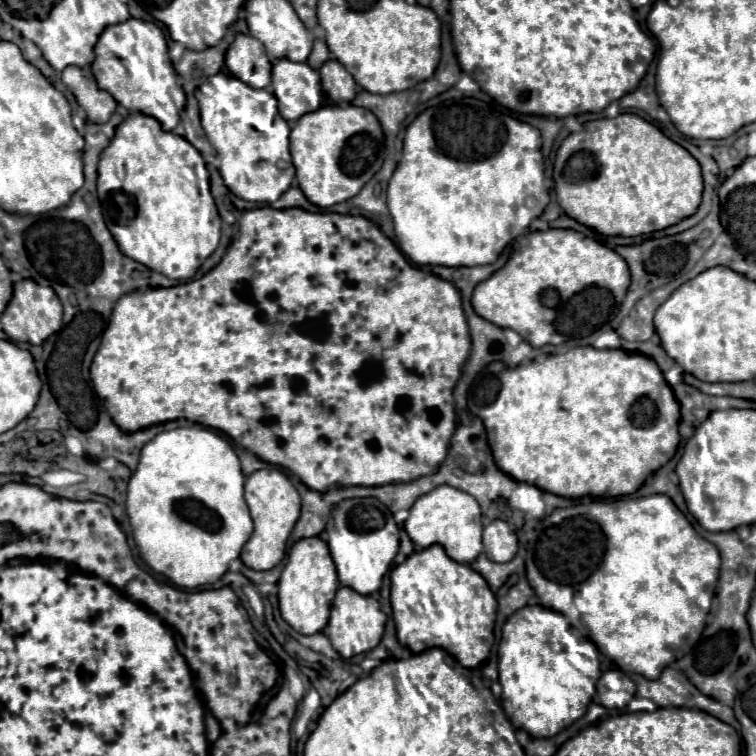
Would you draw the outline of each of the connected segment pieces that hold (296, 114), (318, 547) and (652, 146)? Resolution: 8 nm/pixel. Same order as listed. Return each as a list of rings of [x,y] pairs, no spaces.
[[[280,59],[274,63],[271,91],[278,99],[278,111],[286,121],[296,121],[304,113],[316,111],[322,105],[320,75],[306,63]]]
[[[320,537],[300,539],[292,545],[288,553],[288,563],[278,581],[278,599],[280,599],[280,613],[292,629],[302,635],[314,635],[322,631],[328,623],[330,603],[338,589],[338,575],[330,555],[328,545]]]
[[[620,113],[614,119],[588,121],[580,131],[570,133],[562,141],[554,161],[554,191],[558,205],[578,223],[600,235],[636,237],[666,229],[696,213],[702,199],[702,171],[700,163],[656,125],[632,113]]]

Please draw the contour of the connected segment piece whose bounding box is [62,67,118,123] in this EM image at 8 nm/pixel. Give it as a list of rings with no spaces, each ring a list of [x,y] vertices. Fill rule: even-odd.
[[[66,67],[62,81],[74,93],[78,105],[86,111],[92,123],[106,123],[116,111],[114,97],[96,85],[96,79],[88,67]]]

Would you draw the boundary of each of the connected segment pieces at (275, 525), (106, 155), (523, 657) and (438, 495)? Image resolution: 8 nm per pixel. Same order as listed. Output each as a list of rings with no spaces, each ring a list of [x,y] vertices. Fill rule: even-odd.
[[[260,469],[246,477],[246,503],[254,519],[254,533],[242,547],[240,559],[254,571],[268,571],[284,559],[286,539],[300,517],[300,495],[280,469]]]
[[[132,113],[132,115],[128,115],[128,117],[116,127],[114,139],[112,139],[110,145],[100,153],[98,183],[96,183],[96,185],[98,185],[98,199],[102,201],[104,211],[106,211],[104,217],[106,217],[108,231],[112,233],[114,241],[120,245],[120,251],[122,251],[126,257],[130,257],[130,259],[134,259],[134,261],[146,265],[148,269],[152,269],[152,271],[156,271],[156,273],[162,273],[162,275],[166,275],[166,277],[170,277],[170,279],[188,281],[188,279],[192,279],[192,277],[196,275],[196,271],[198,271],[200,265],[206,261],[206,257],[212,255],[214,249],[218,247],[218,241],[220,241],[220,215],[218,215],[218,209],[216,209],[215,201],[210,191],[210,174],[207,170],[206,163],[204,159],[202,159],[202,155],[200,155],[184,137],[180,137],[180,135],[176,135],[176,133],[164,131],[164,129],[160,127],[160,123],[158,123],[154,117],[144,115],[144,113]],[[122,193],[126,193],[126,195],[130,195],[130,197],[134,199],[134,213],[126,213],[126,211],[124,211],[124,197],[126,197],[126,195],[122,195]]]
[[[526,605],[504,623],[498,647],[498,681],[502,685],[502,707],[516,729],[524,729],[532,737],[554,737],[586,713],[598,679],[600,657],[596,645],[586,637],[580,637],[562,613],[540,605]]]
[[[440,485],[432,493],[426,493],[410,507],[410,517],[404,523],[406,533],[418,547],[442,545],[458,563],[470,563],[482,553],[482,513],[478,501],[450,485]]]

